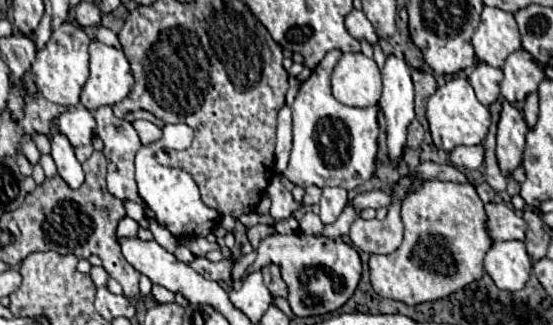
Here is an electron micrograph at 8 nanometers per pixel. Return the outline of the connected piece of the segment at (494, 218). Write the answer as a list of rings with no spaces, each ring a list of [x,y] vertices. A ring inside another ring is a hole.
[[[502,202],[484,204],[486,232],[492,240],[524,240],[524,220]]]

